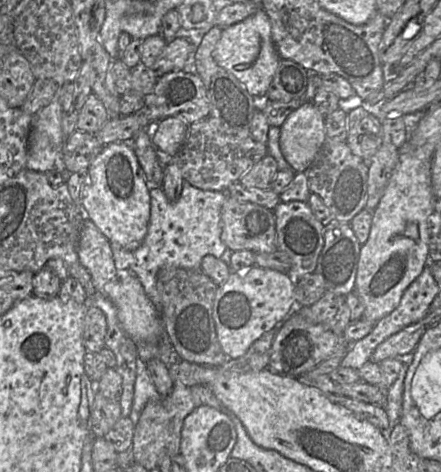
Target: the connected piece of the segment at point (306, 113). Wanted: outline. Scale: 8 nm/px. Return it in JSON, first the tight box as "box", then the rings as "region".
{"box":[280,102,324,173],"region":[[[303,102],[280,127],[280,148],[295,173],[306,173],[324,145],[324,119],[313,102]]]}

